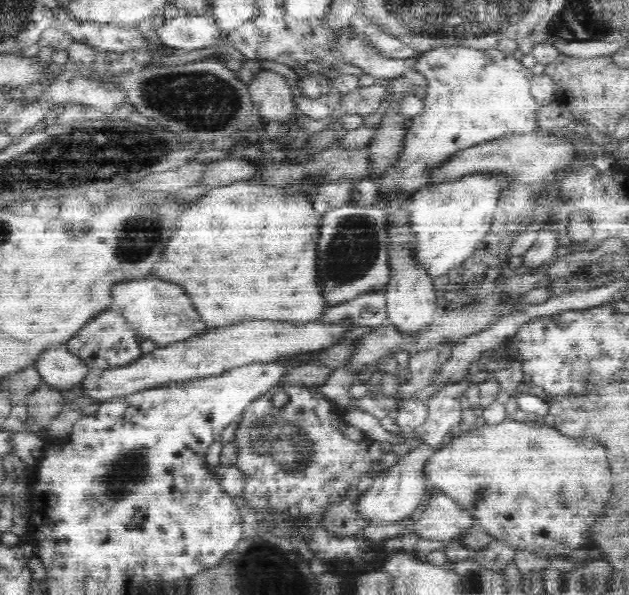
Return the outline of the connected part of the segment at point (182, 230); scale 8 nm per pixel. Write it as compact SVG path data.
M257 178L213 186L207 196L202 196L181 216L179 230L167 246L165 260L157 266L157 276L181 284L191 295L203 322L211 328L253 318L293 323L322 319L333 305L325 297L319 276L319 234L323 214L313 206L311 197L293 185L266 184Z

